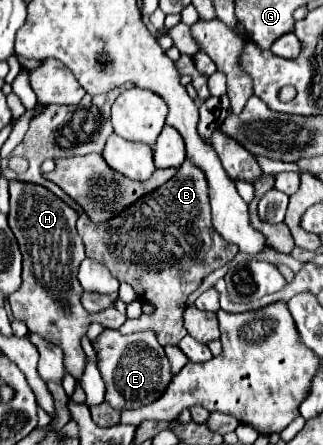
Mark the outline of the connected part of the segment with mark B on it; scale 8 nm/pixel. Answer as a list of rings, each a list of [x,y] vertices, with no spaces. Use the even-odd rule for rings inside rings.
[[[184,161],[178,169],[178,175],[174,175],[164,187],[158,187],[156,191],[144,195],[144,199],[138,199],[124,215],[102,223],[94,225],[86,215],[80,215],[78,219],[78,235],[82,237],[86,245],[86,257],[94,257],[100,263],[104,263],[112,275],[118,281],[128,281],[138,297],[150,301],[156,305],[156,313],[150,317],[138,317],[138,319],[128,319],[120,331],[122,333],[136,333],[136,331],[146,331],[152,329],[158,335],[160,345],[178,345],[178,341],[188,333],[182,323],[182,313],[186,307],[186,299],[192,291],[196,291],[202,283],[202,279],[212,273],[214,269],[226,265],[228,261],[234,259],[238,247],[224,241],[212,227],[210,219],[210,201],[208,201],[208,181],[204,171],[200,171],[192,161]],[[124,257],[184,257],[178,261],[124,261]]]

